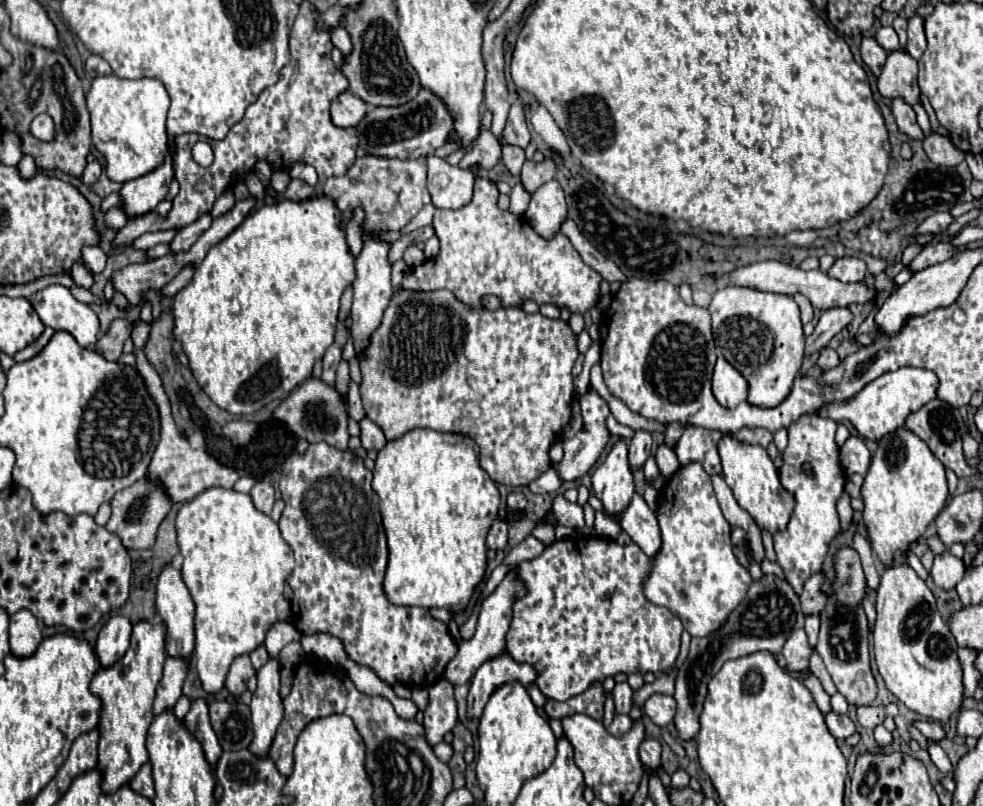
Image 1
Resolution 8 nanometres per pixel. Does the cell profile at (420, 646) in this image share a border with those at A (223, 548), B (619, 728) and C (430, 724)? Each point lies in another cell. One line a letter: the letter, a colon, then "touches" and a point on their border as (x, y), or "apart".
A: touches (290, 547)
B: apart
C: touches (434, 682)

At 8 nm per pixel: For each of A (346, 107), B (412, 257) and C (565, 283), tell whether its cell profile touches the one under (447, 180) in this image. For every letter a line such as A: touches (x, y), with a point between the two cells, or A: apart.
A: apart
B: apart
C: touches (465, 205)

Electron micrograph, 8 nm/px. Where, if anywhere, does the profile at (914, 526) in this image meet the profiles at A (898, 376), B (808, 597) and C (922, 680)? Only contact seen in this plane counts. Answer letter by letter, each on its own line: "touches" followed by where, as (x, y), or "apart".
A: touches (890, 433)
B: apart
C: touches (891, 565)

